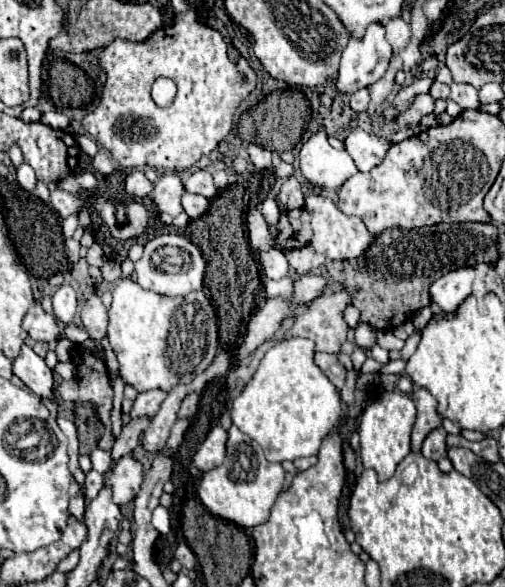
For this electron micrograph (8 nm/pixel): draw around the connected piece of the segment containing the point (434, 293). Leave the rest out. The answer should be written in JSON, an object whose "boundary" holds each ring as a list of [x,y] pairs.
{"boundary":[[[458,269],[448,275],[442,275],[428,289],[430,301],[438,305],[444,313],[454,313],[470,295],[470,287],[474,281],[474,269]]]}

